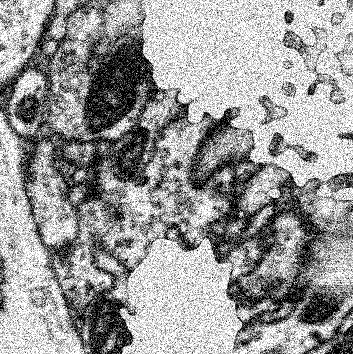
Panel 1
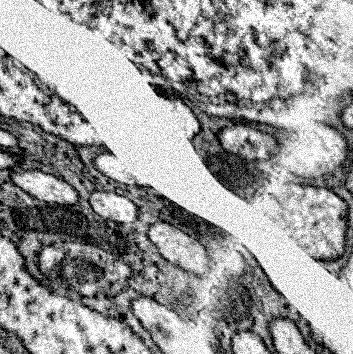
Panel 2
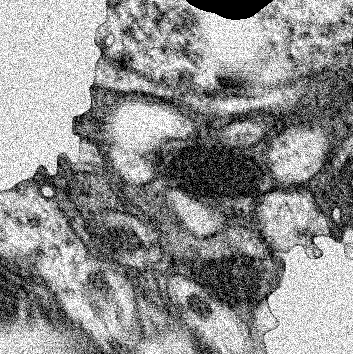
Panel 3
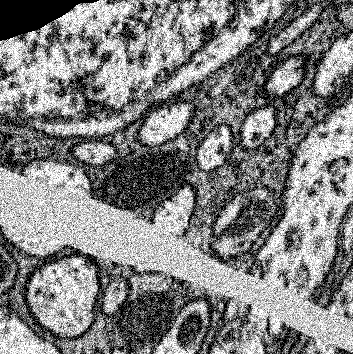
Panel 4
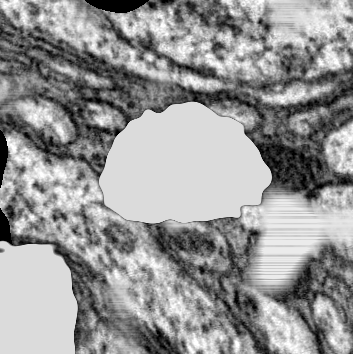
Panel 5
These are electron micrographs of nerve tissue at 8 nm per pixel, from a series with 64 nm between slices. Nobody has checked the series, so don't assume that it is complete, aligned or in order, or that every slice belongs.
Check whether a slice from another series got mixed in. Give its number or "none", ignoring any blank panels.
1

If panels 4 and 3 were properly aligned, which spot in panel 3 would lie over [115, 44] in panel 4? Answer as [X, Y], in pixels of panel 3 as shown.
[195, 30]

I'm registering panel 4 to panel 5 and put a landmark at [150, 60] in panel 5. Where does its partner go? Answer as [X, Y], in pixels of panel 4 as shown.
[210, 49]

